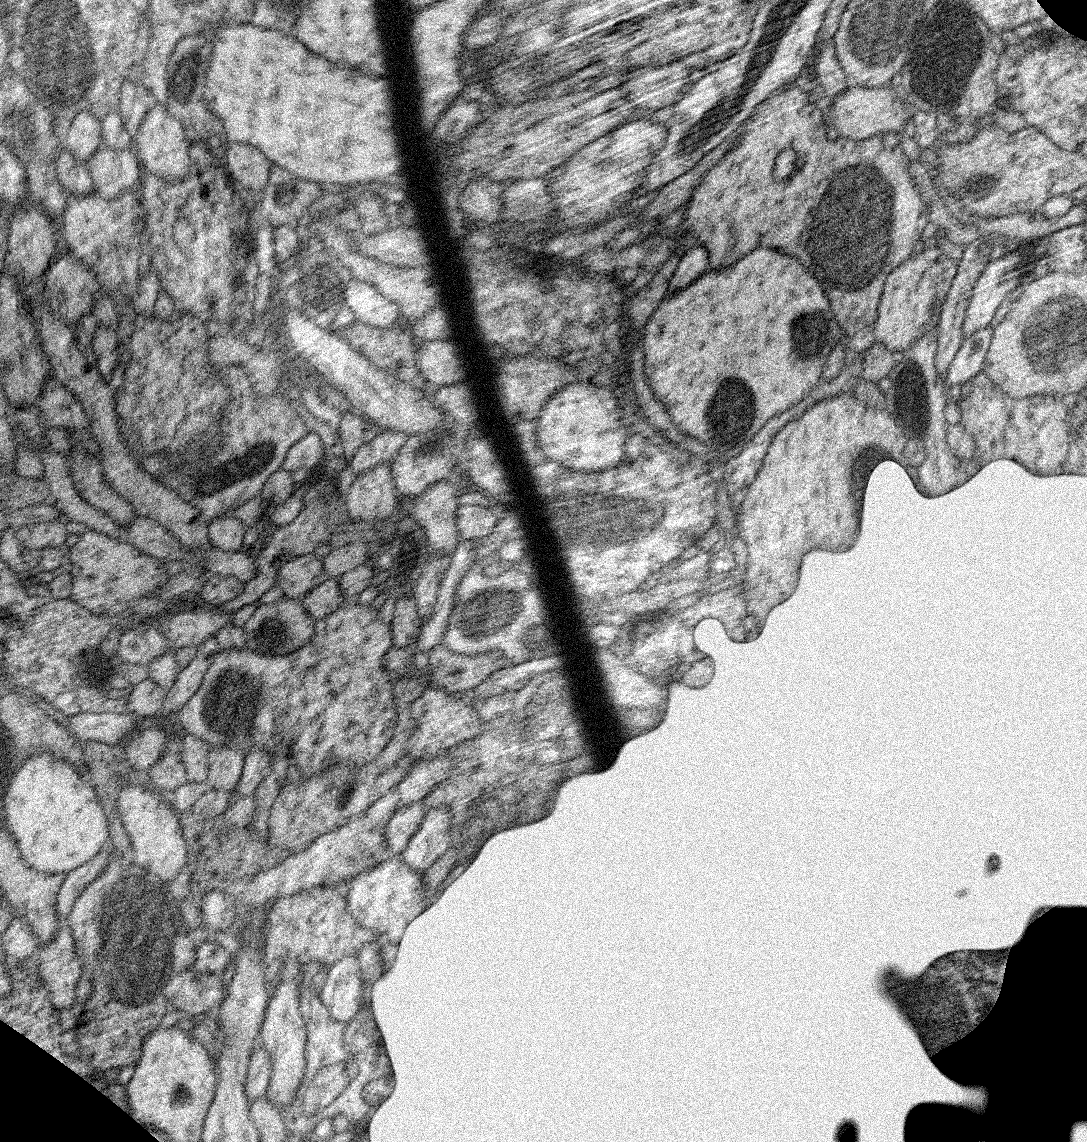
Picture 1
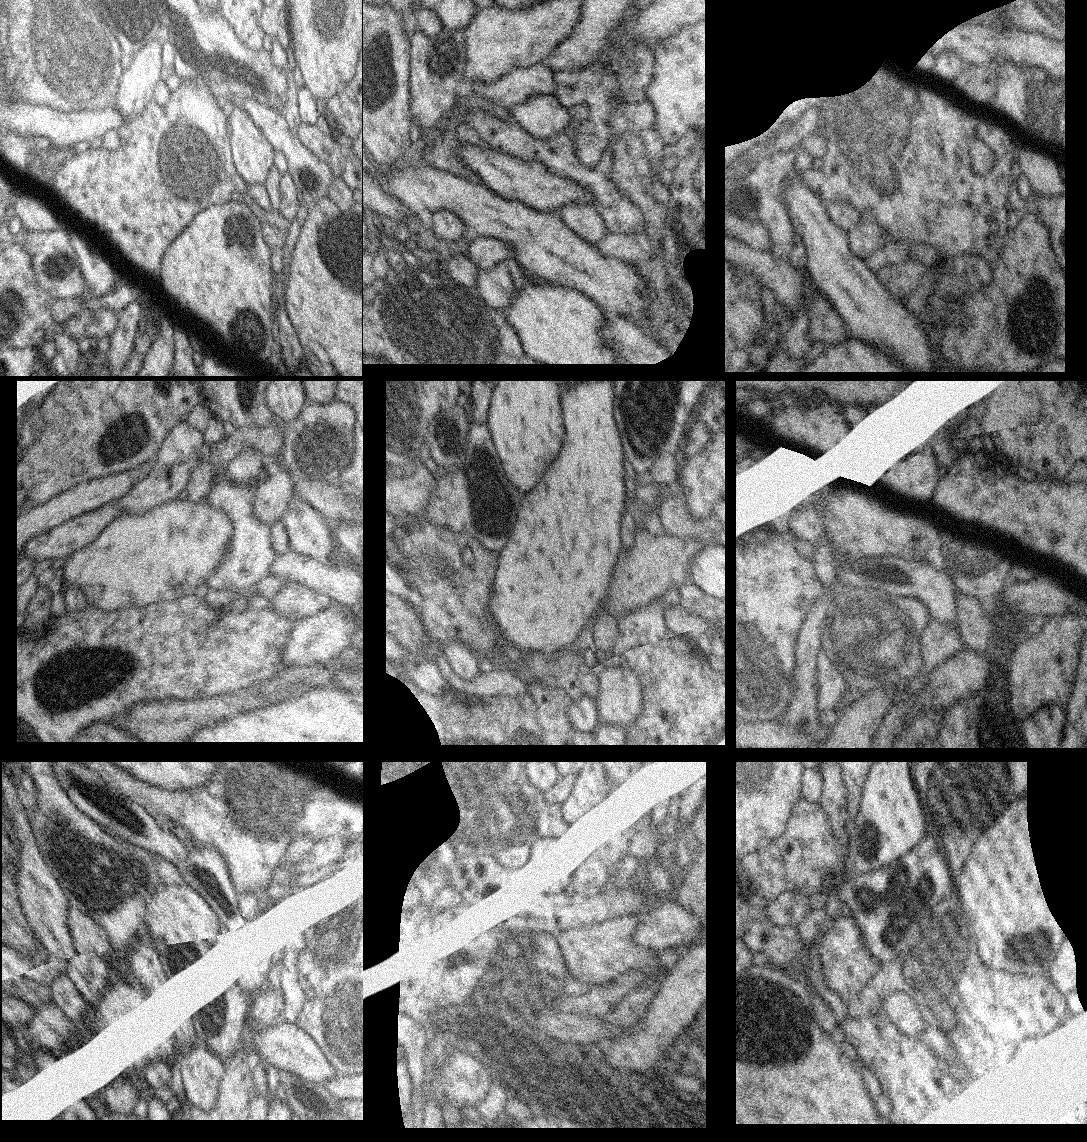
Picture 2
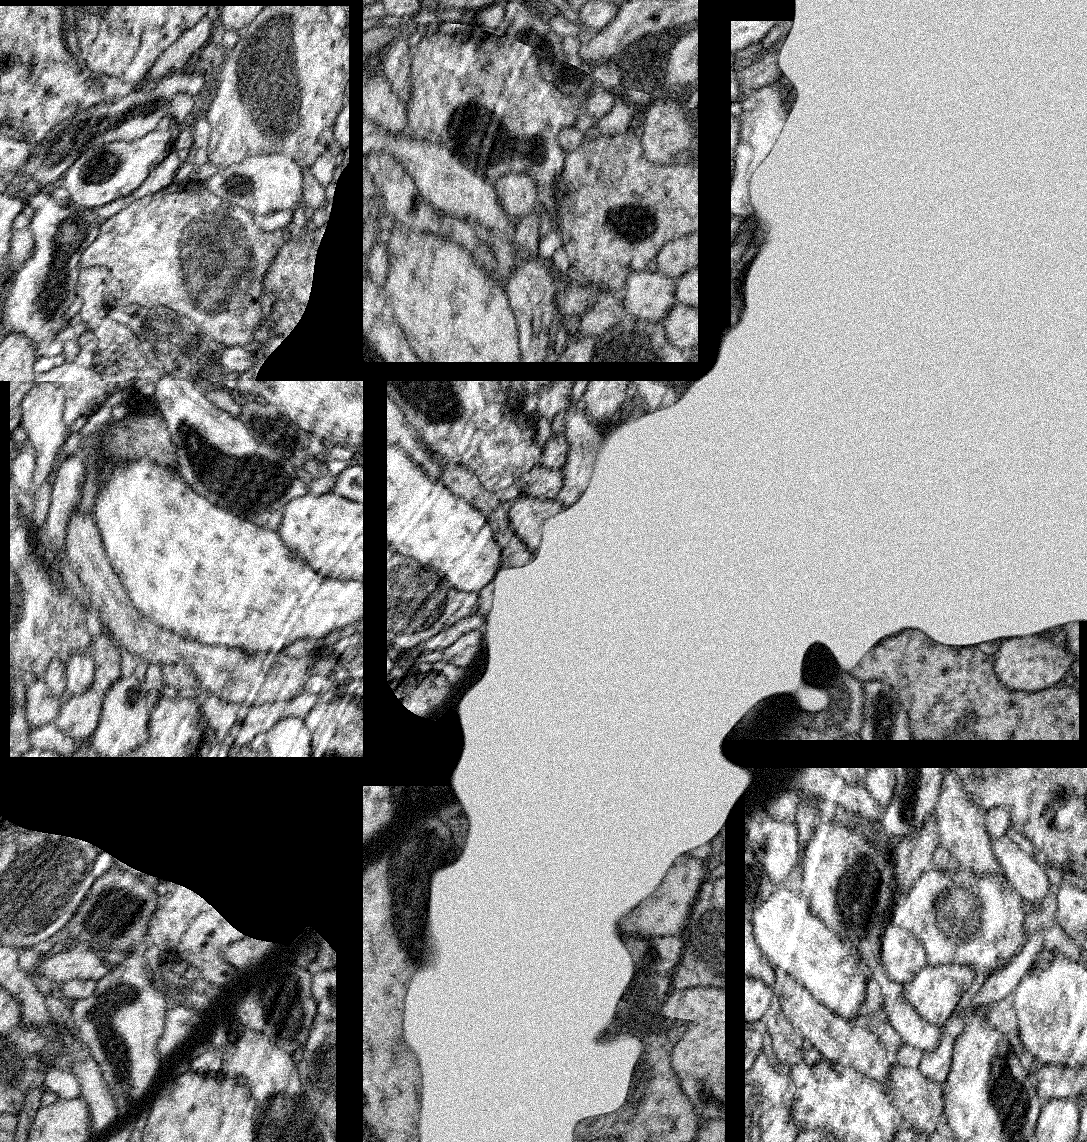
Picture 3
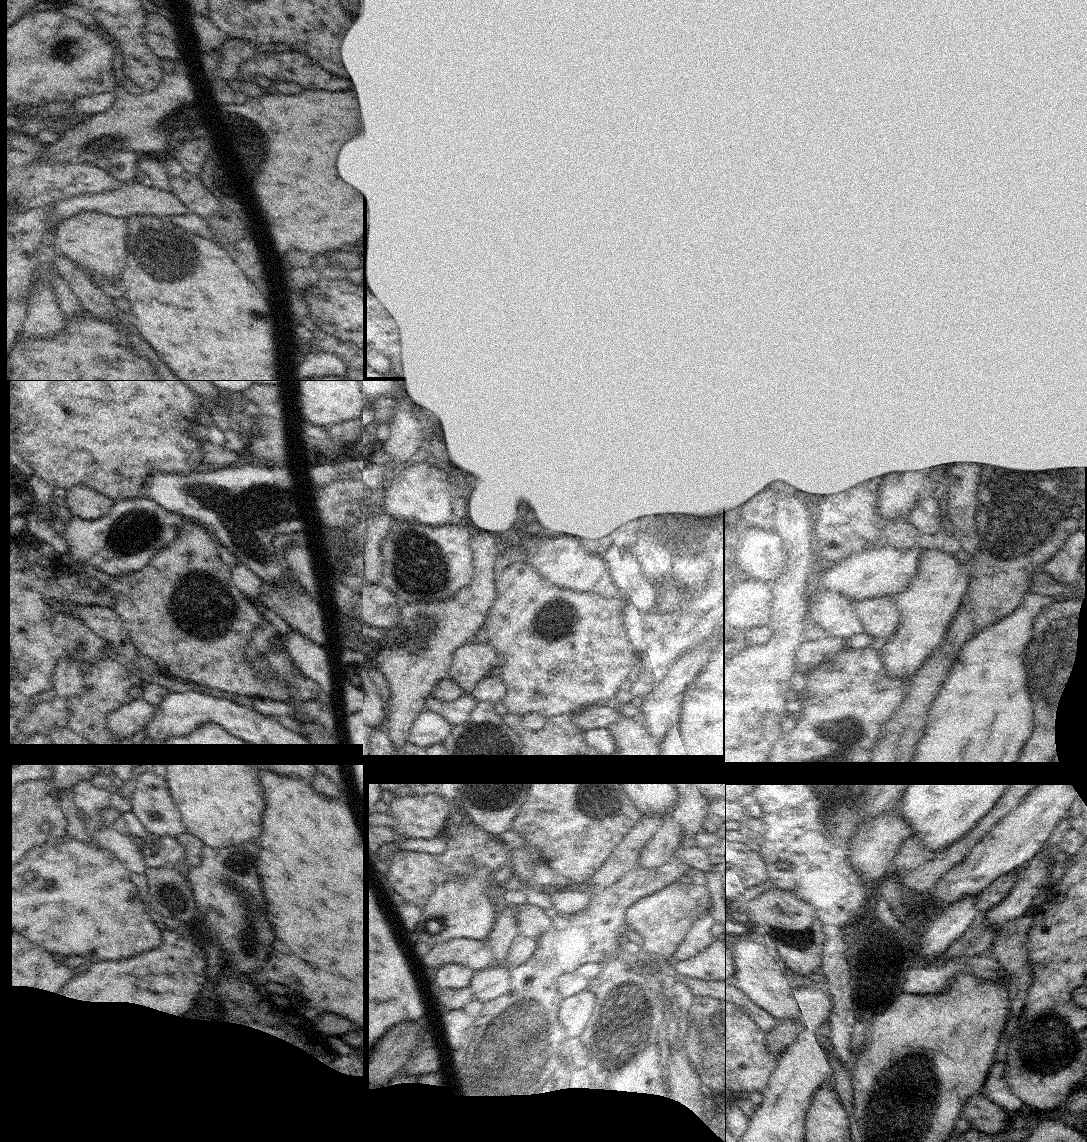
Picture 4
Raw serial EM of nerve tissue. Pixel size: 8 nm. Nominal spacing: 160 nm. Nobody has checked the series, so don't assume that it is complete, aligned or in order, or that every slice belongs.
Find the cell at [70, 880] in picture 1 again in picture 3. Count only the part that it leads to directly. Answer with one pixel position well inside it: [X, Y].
[460, 654]

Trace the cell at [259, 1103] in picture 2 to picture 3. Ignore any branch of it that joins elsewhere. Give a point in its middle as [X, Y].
[693, 250]

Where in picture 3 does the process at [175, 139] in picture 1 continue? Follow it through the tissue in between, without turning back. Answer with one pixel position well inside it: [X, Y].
[122, 726]

